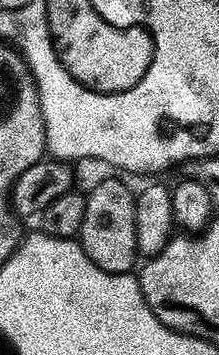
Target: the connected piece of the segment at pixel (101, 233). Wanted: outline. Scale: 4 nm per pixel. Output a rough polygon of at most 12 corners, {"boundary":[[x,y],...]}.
{"boundary":[[120,179],[88,190],[80,245],[104,272],[140,255],[134,194]]}

